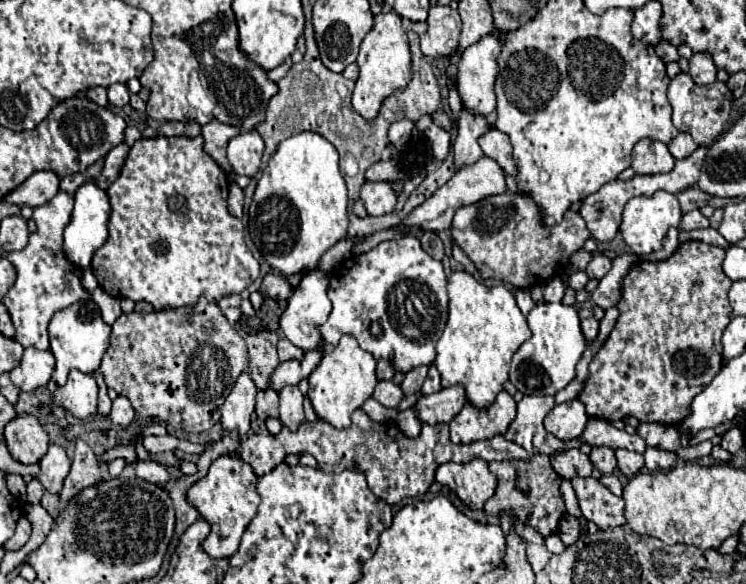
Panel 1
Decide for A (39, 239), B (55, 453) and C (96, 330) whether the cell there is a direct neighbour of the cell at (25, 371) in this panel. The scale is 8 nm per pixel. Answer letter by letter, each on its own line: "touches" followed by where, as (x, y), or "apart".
A: touches (36, 348)
B: apart
C: touches (55, 362)

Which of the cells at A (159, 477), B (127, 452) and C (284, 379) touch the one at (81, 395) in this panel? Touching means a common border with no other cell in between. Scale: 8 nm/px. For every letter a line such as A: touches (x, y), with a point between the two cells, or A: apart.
A: apart
B: apart
C: apart

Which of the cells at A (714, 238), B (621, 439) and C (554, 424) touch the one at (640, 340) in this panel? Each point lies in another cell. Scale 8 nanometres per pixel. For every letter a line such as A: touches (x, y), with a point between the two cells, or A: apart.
A: touches (705, 242)
B: touches (600, 417)
C: touches (584, 407)

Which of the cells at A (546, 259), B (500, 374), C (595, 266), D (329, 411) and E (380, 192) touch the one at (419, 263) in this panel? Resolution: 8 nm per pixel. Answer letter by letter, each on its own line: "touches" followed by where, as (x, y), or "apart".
A: apart
B: touches (445, 323)
C: apart
D: touches (358, 345)
E: apart

